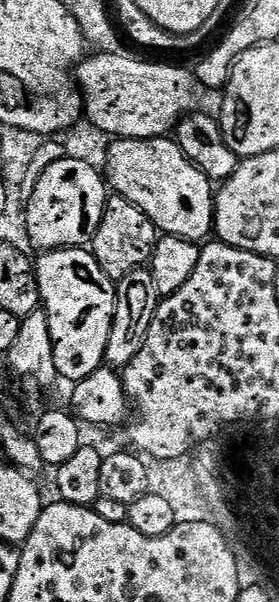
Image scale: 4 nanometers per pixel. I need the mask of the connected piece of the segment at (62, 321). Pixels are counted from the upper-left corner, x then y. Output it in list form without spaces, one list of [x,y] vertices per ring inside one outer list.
[[[65,247],[62,251],[45,251],[39,258],[35,260],[36,280],[42,309],[50,321],[56,373],[75,385],[105,366],[107,342],[115,324],[117,284],[102,273],[102,265],[88,249]]]

